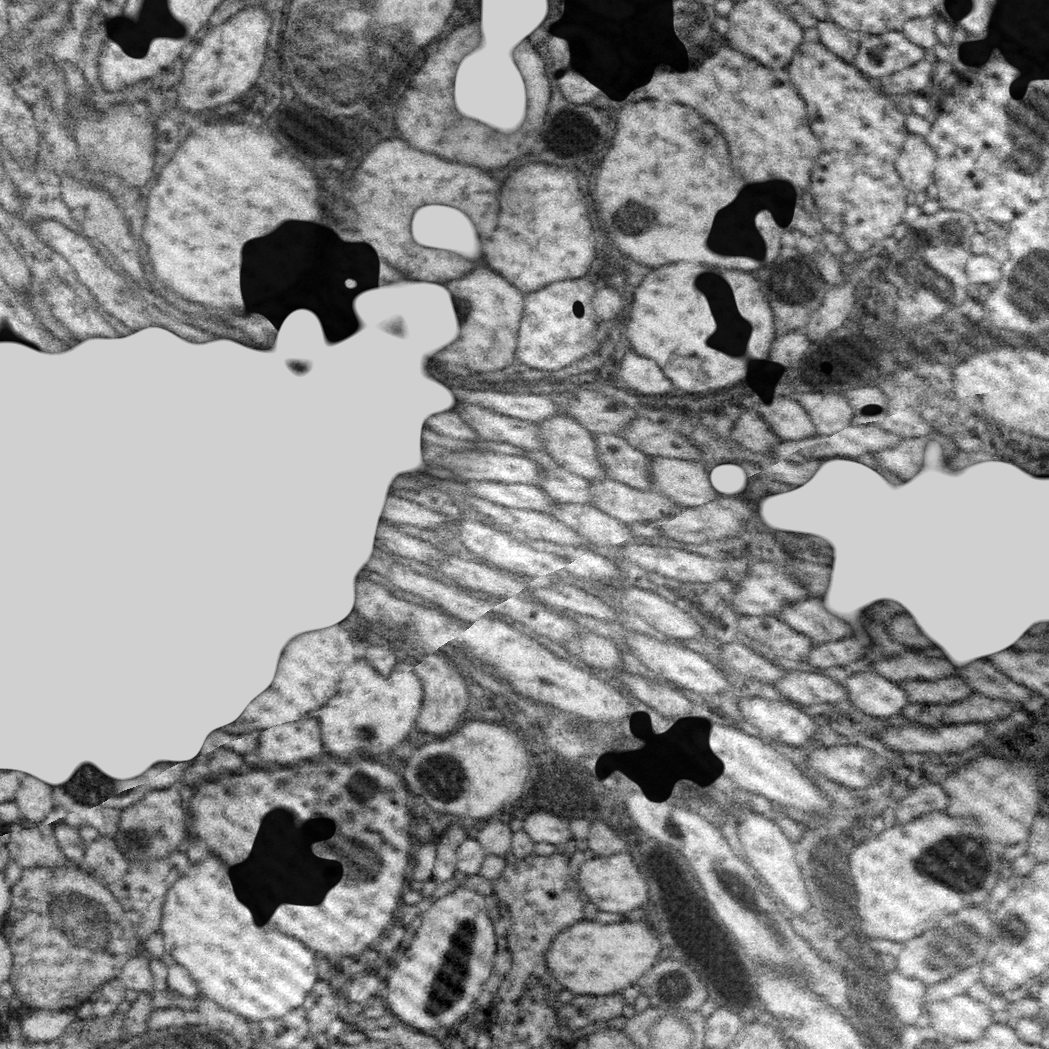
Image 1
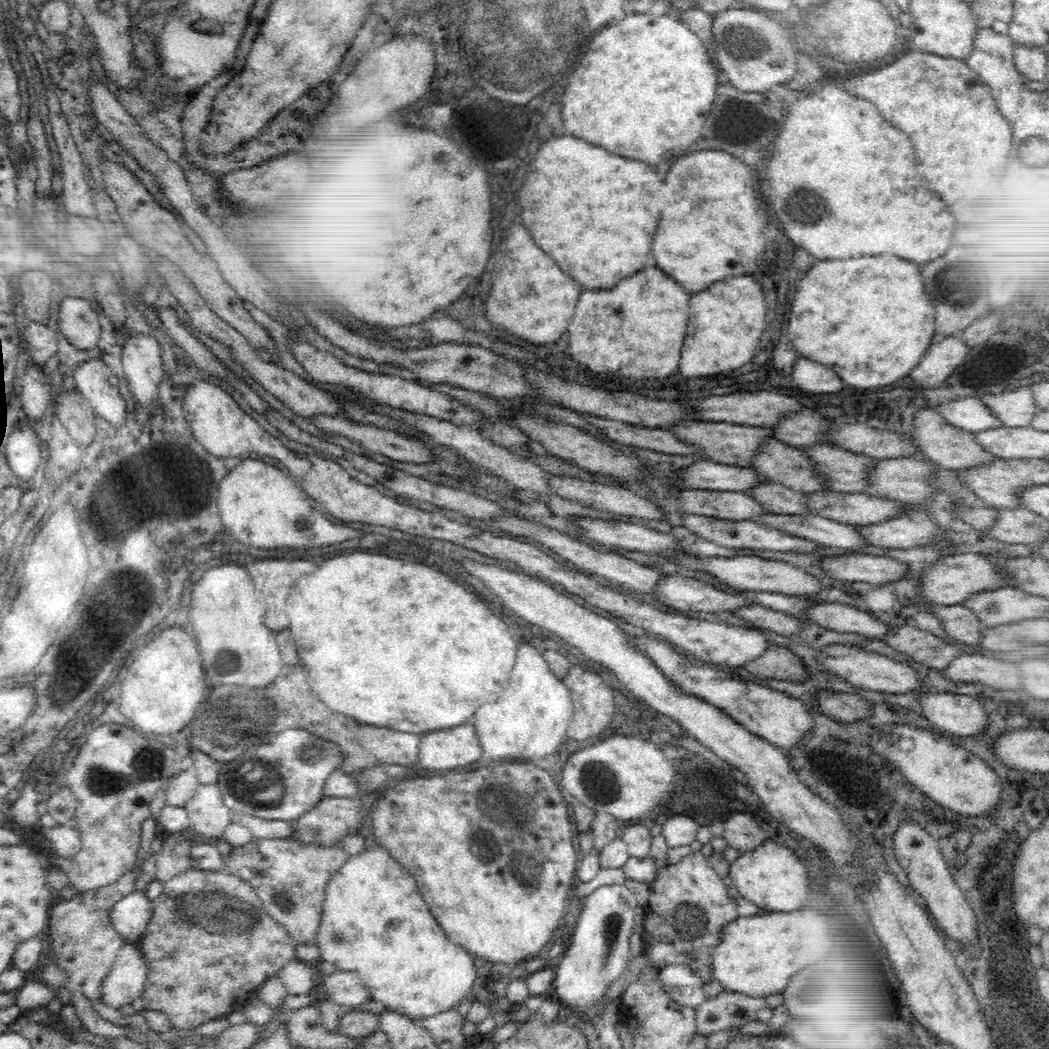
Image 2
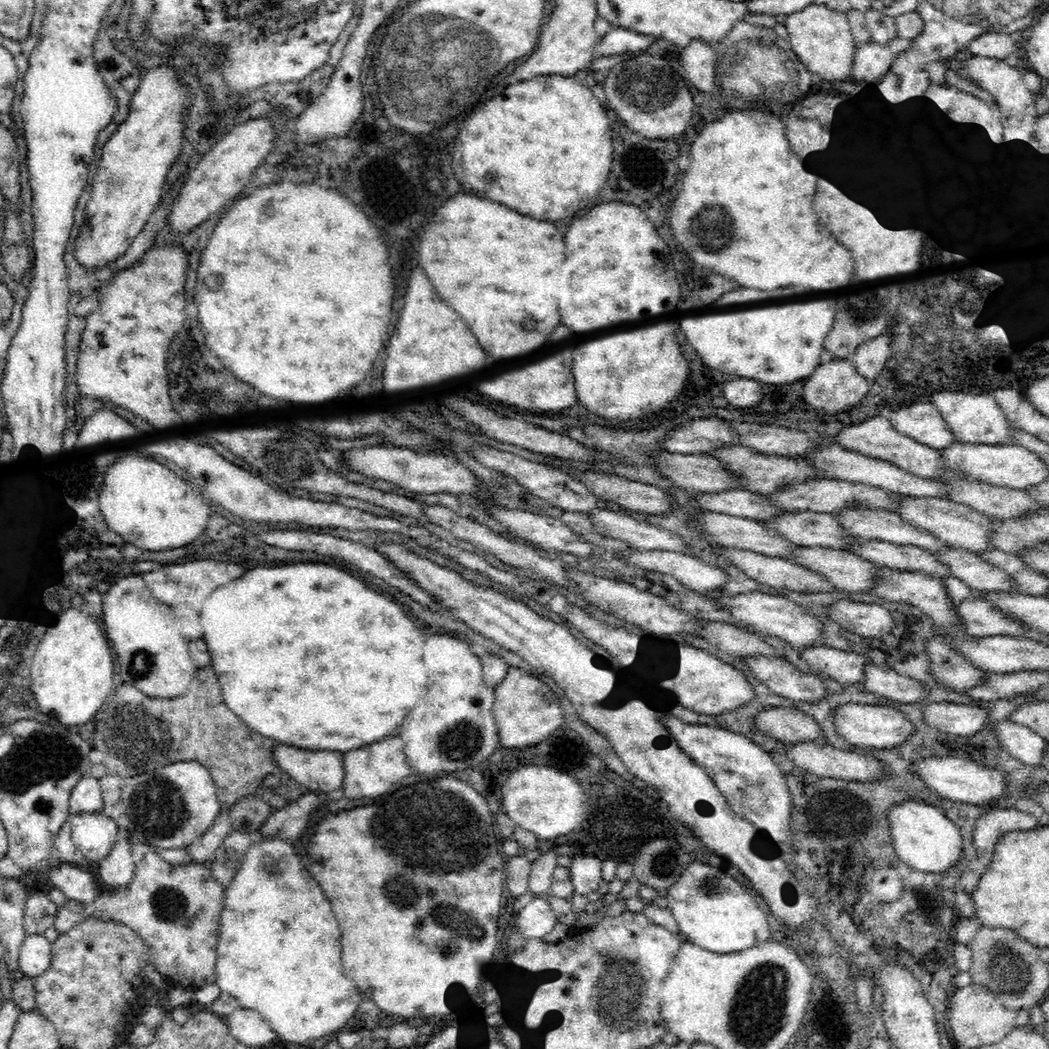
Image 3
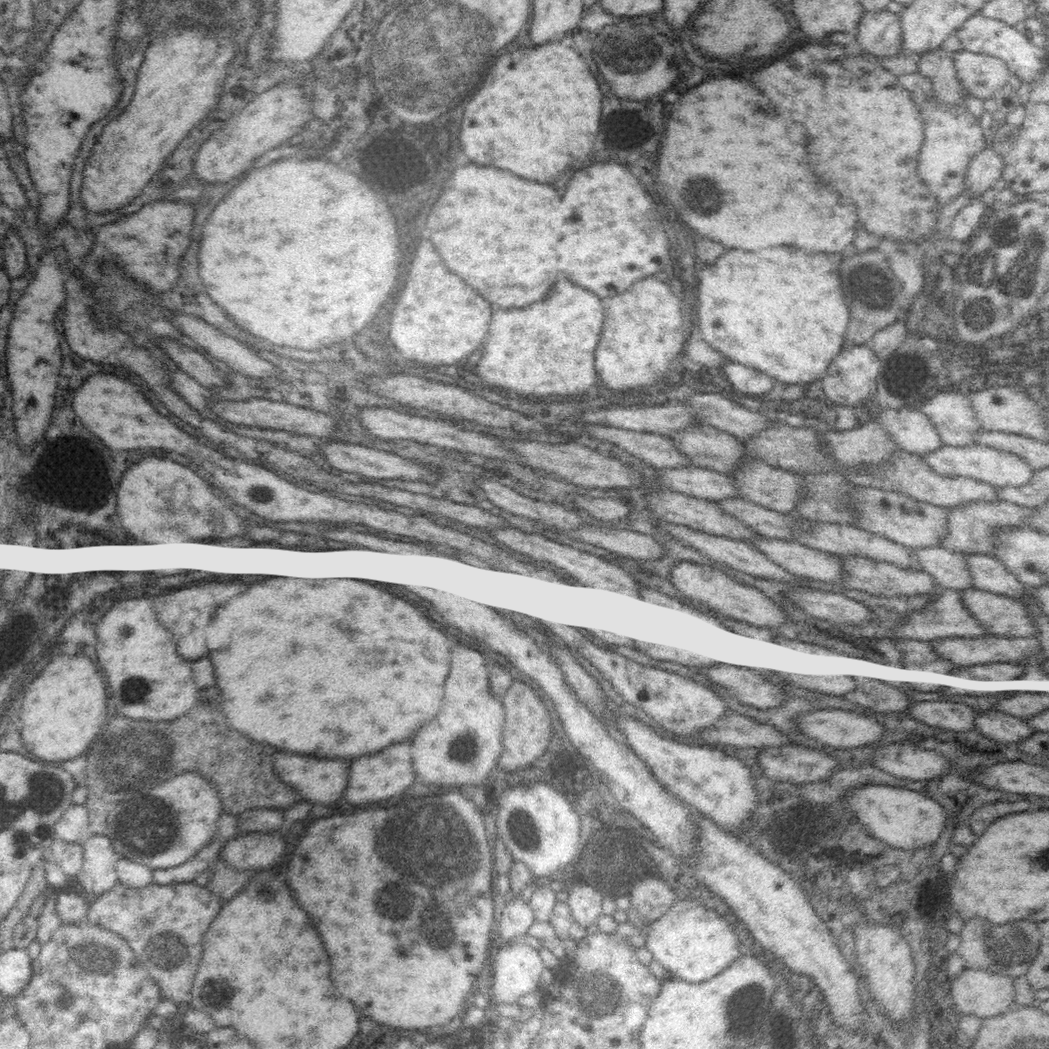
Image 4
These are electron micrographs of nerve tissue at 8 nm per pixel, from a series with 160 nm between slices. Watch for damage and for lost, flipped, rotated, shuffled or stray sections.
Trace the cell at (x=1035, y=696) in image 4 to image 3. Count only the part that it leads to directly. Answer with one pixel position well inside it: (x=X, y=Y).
(x=1044, y=718)

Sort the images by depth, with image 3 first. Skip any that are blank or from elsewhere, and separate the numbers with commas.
3, 4, 2, 1

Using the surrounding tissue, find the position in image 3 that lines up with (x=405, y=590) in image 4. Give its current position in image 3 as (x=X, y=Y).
(x=380, y=585)

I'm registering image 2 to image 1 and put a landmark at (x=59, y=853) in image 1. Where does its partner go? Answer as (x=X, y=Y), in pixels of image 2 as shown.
(x=211, y=866)

